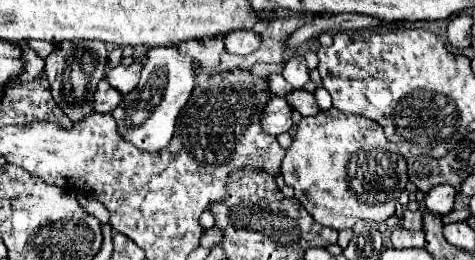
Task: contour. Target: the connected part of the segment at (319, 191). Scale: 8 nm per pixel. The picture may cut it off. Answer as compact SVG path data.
M338 109L302 117L292 137L292 145L286 149L282 161L282 177L286 185L294 187L294 197L302 203L302 207L320 225L332 227L336 231L350 229L356 219L368 219L374 223L386 221L394 215L396 201L408 183L406 159L396 151L396 147L392 147L392 143L388 143L382 127L360 115L344 115Z

